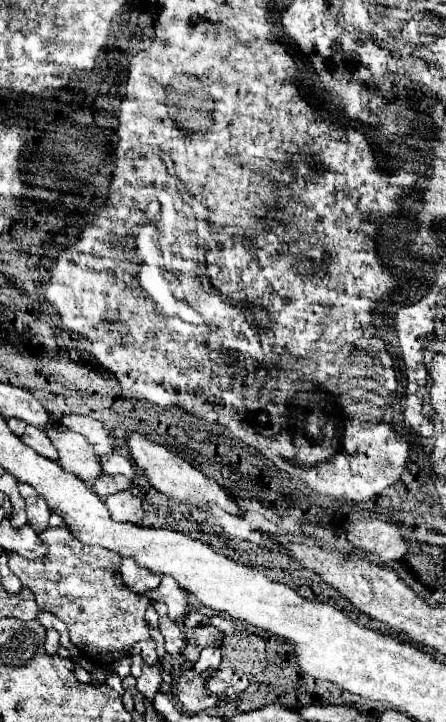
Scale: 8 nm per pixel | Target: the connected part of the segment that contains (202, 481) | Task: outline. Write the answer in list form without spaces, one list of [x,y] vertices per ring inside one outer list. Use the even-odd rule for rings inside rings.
[[[129,435],[127,439],[127,447],[131,449],[131,457],[135,459],[135,465],[151,479],[151,485],[171,497],[171,499],[179,499],[183,503],[189,503],[189,505],[195,505],[195,507],[207,507],[207,505],[217,505],[221,507],[223,511],[231,513],[231,515],[239,515],[241,513],[241,507],[237,505],[235,497],[231,497],[223,487],[219,487],[213,479],[205,477],[201,471],[197,471],[195,467],[191,467],[187,461],[175,457],[173,453],[169,453],[163,445],[157,445],[157,443],[151,443],[149,439],[145,439],[143,435]]]

